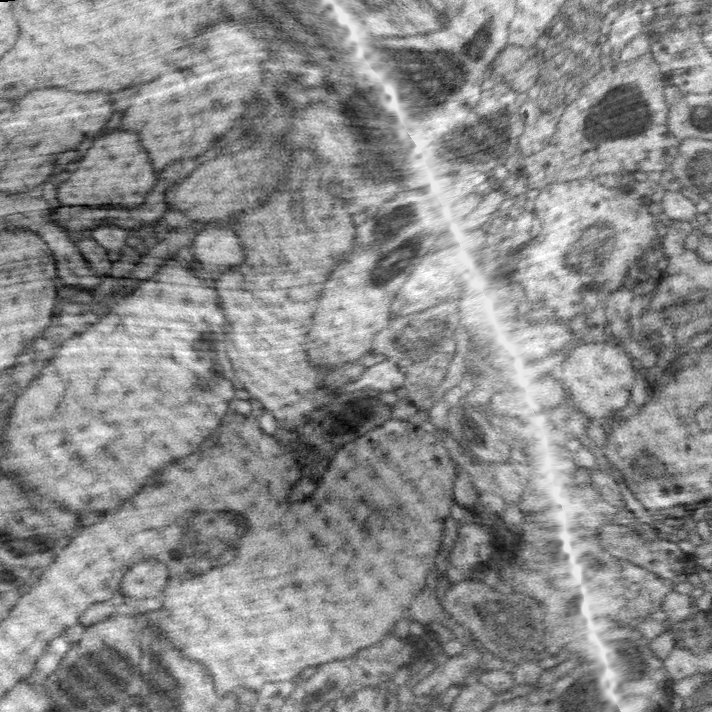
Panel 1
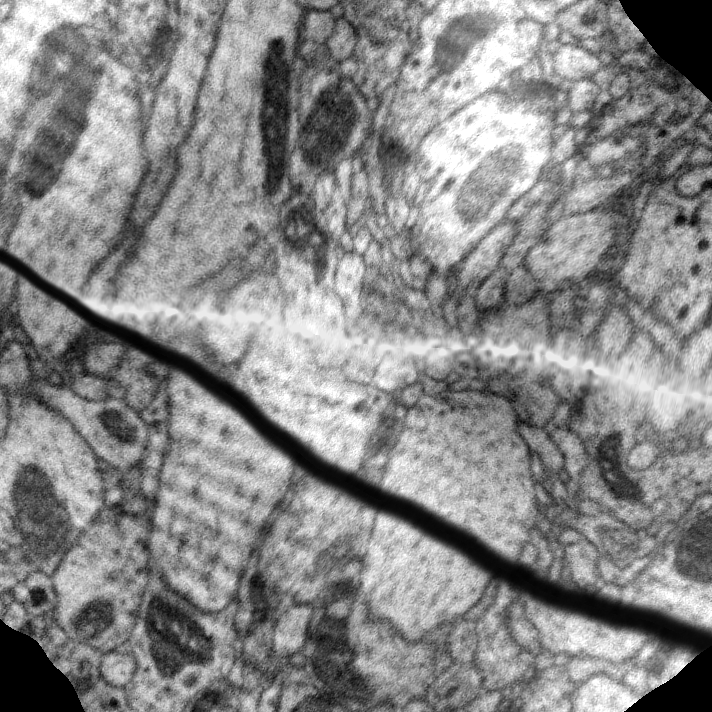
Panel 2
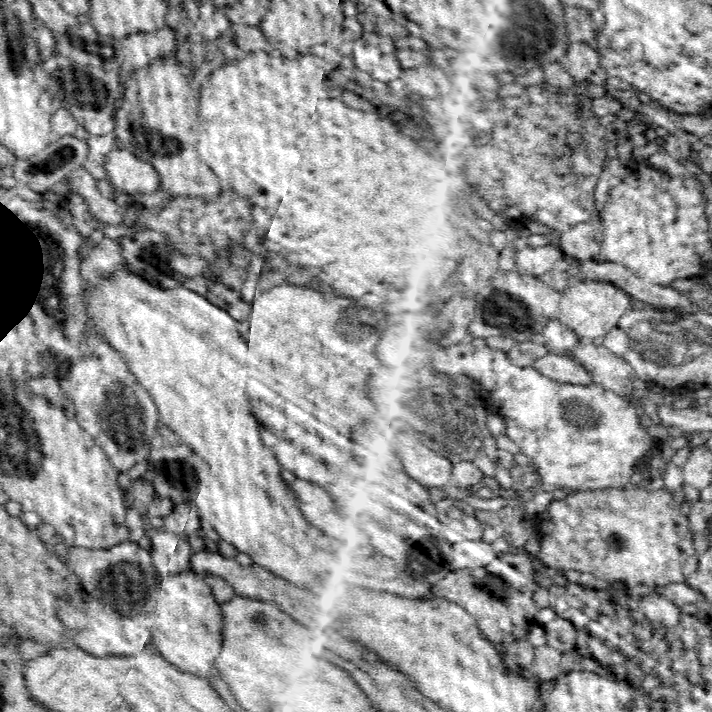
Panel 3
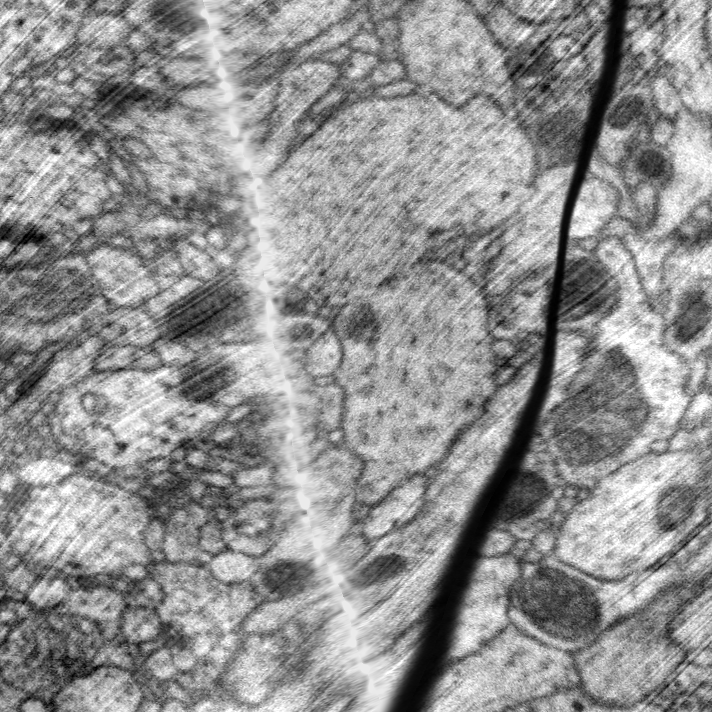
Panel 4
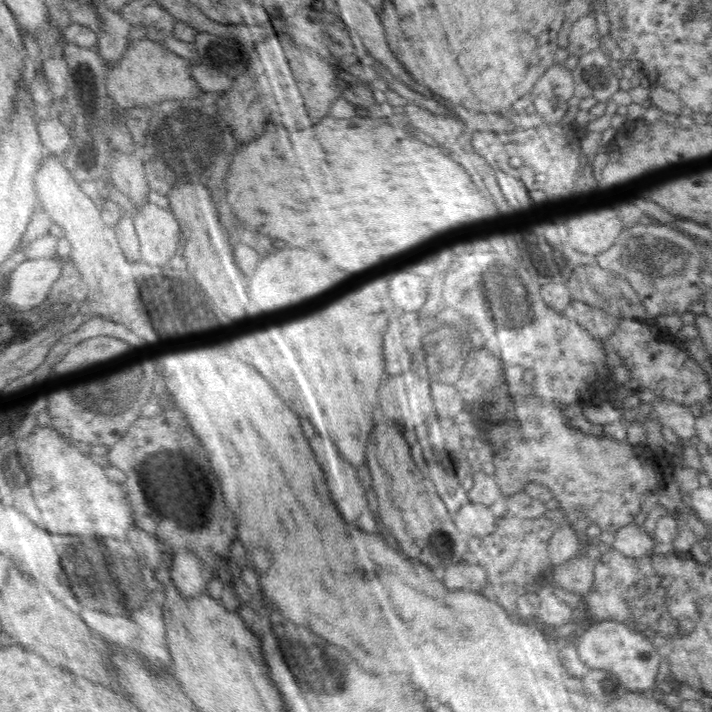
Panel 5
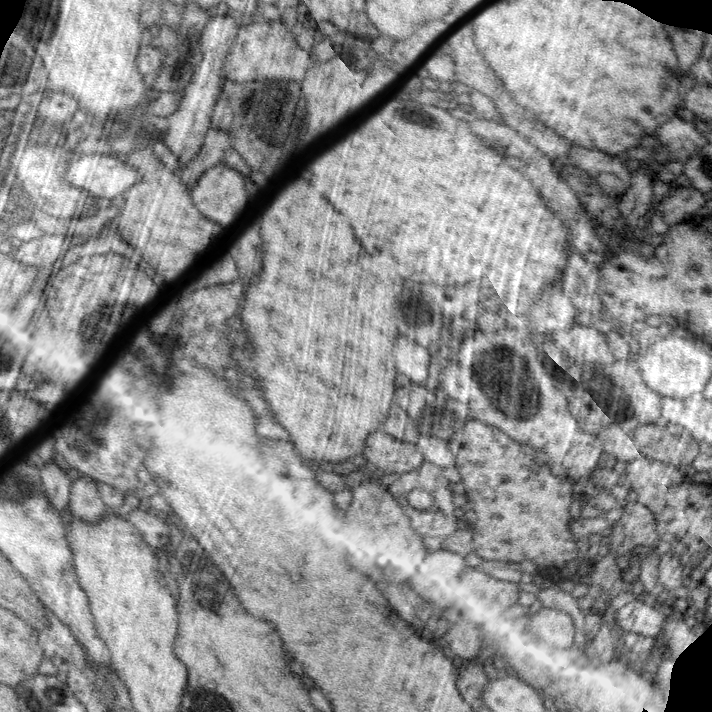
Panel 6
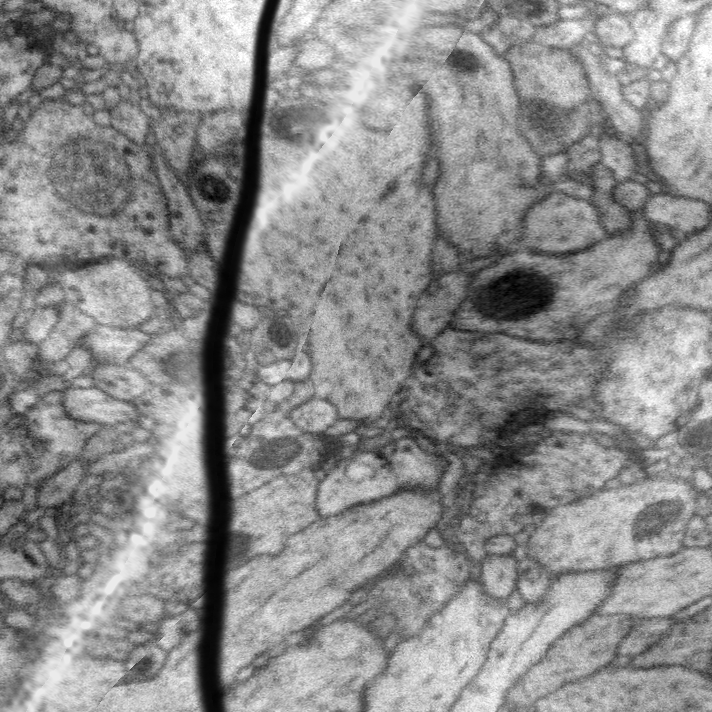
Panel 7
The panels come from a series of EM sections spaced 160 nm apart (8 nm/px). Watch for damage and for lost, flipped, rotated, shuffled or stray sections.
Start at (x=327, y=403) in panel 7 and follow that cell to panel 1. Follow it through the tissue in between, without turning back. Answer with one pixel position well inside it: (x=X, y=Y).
(x=429, y=284)

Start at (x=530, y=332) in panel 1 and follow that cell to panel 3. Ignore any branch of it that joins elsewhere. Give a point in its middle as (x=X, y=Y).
(x=563, y=369)

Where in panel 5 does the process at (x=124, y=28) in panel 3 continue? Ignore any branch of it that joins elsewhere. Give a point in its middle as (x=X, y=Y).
(x=148, y=73)

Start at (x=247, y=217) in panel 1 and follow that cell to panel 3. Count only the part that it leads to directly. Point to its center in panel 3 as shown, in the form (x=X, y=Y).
(x=302, y=356)

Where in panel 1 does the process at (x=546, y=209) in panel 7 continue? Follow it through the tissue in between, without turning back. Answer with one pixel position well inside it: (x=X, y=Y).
(x=143, y=579)

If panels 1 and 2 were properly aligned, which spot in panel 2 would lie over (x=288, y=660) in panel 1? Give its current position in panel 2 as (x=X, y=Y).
(x=466, y=588)

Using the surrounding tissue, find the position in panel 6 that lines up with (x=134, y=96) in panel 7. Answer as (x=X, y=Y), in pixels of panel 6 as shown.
(x=674, y=175)

